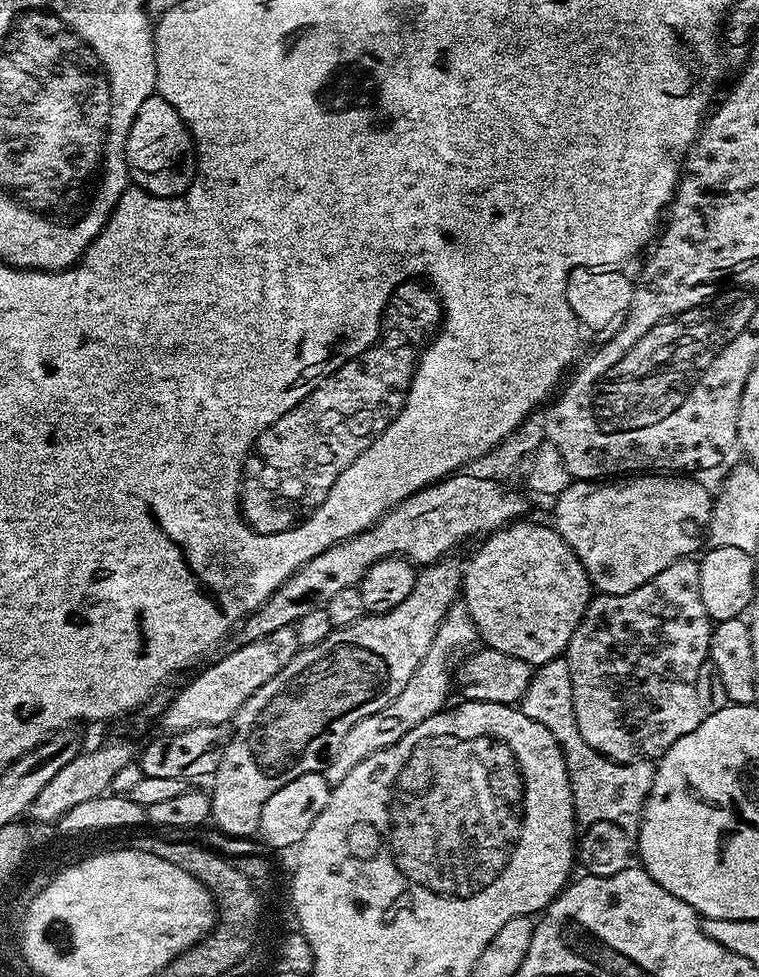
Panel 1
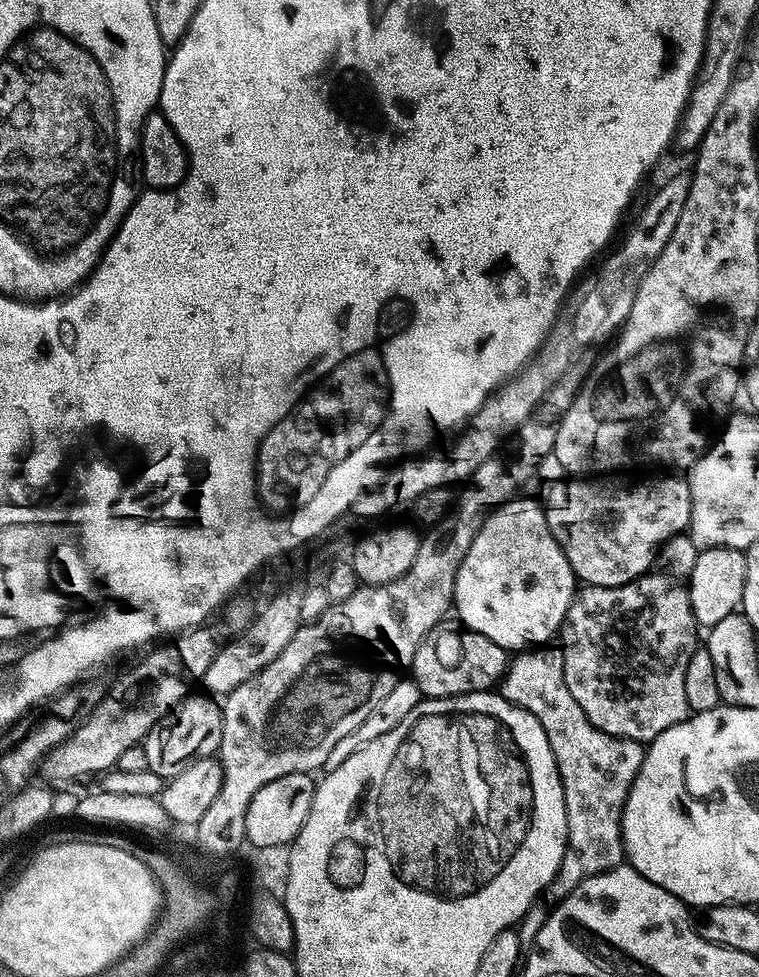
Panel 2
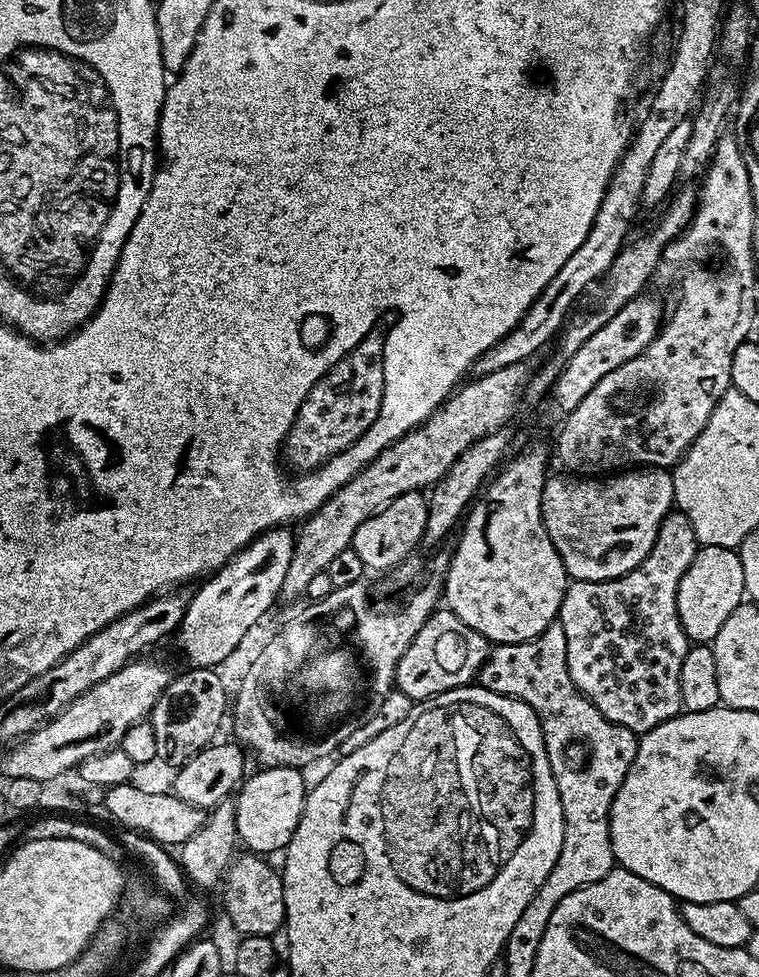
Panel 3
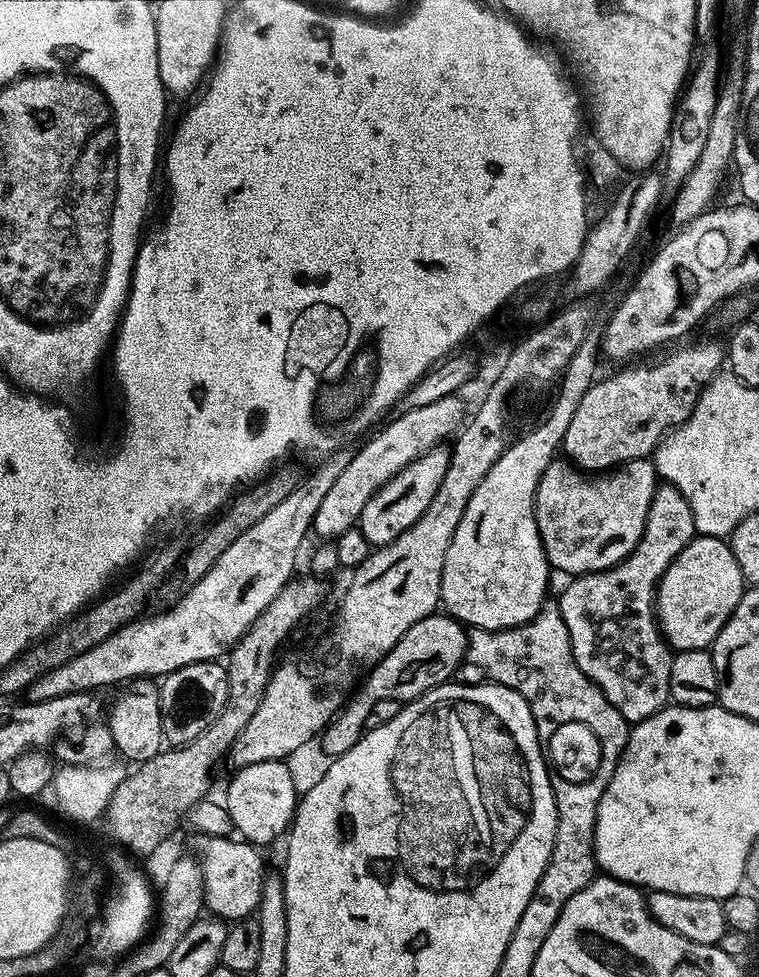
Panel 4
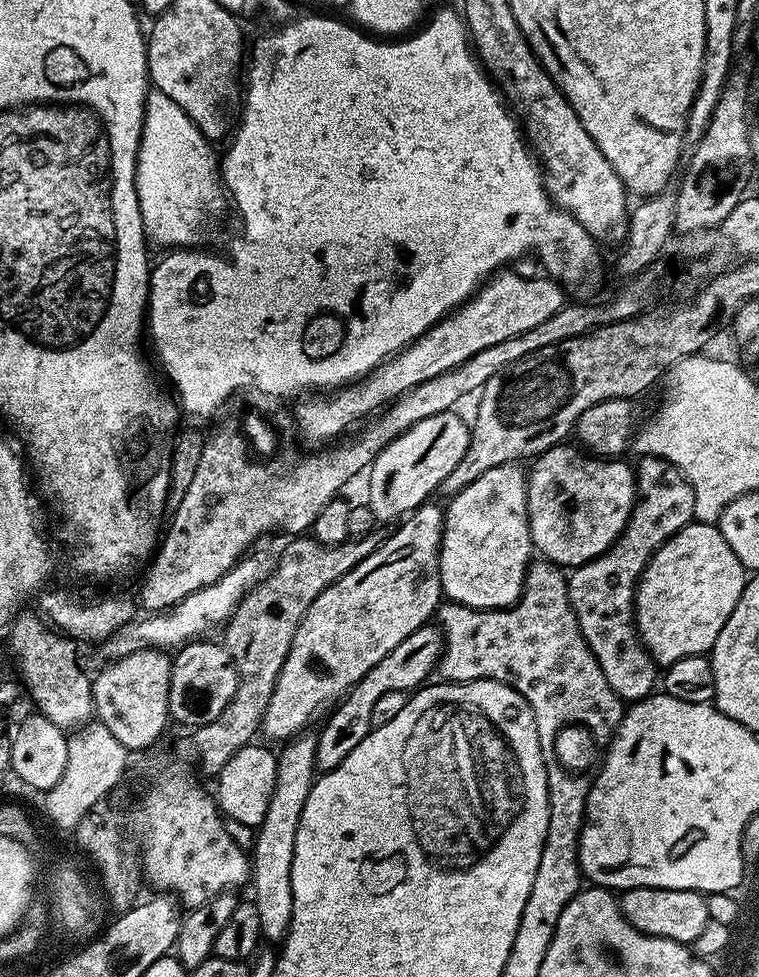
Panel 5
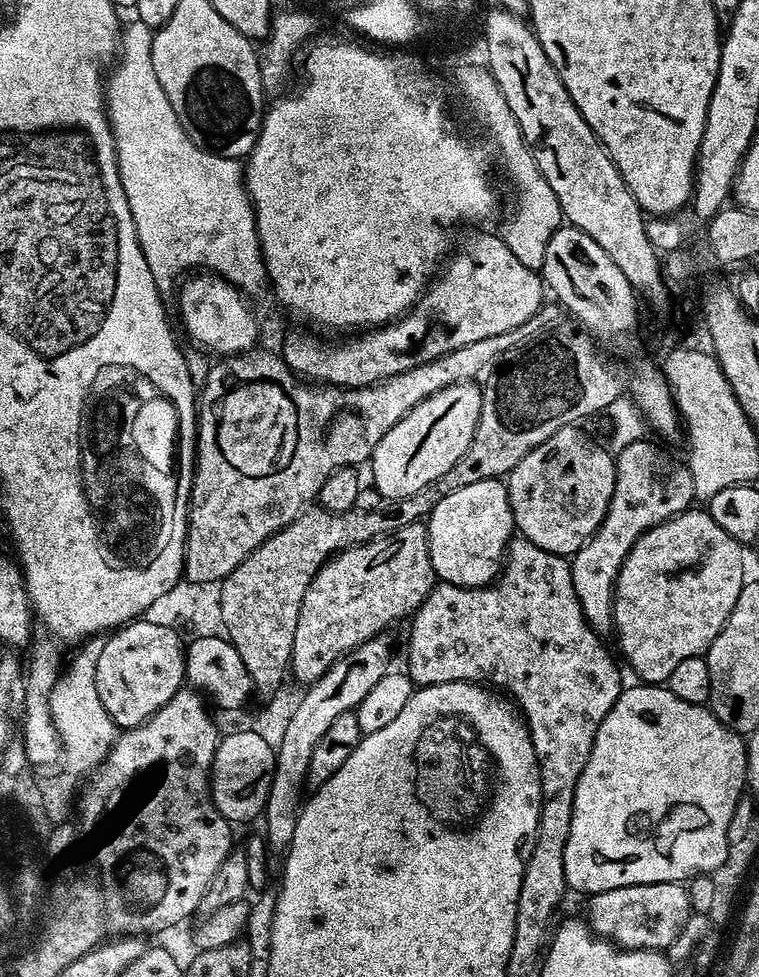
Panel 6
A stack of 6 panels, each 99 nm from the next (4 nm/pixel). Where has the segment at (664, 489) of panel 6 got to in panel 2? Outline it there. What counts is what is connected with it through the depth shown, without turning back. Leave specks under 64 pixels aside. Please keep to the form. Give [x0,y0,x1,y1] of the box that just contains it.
[558,535,698,742]

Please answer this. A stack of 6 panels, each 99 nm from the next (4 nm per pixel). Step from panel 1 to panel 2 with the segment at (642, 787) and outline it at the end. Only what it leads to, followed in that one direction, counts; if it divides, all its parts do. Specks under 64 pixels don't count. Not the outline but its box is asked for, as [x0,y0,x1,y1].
[498,646,646,950]

